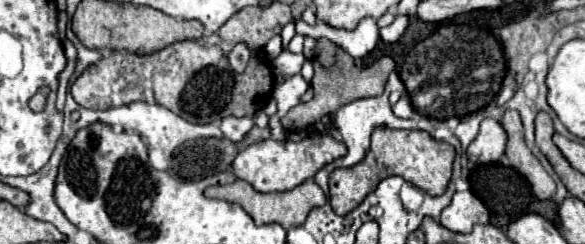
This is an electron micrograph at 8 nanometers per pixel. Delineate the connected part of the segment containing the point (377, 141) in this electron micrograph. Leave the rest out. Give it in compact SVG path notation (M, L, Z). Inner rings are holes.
M380 126L372 134L372 146L362 162L350 168L336 168L330 174L330 204L336 214L344 216L354 210L384 178L402 176L404 180L416 184L430 196L444 194L452 176L454 148L446 142L434 140L424 130L392 130Z

